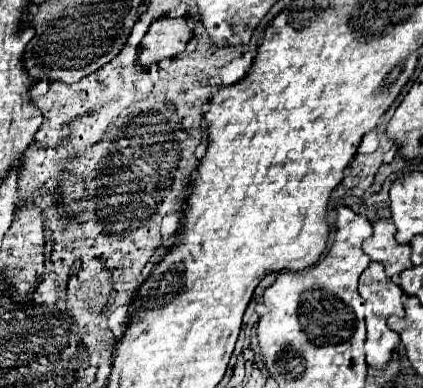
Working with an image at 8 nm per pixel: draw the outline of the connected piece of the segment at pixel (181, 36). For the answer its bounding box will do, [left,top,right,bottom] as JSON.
[138,17,192,69]

